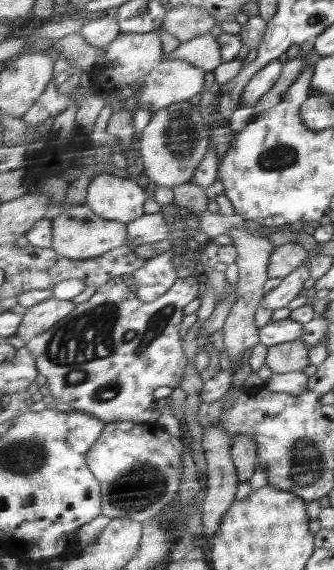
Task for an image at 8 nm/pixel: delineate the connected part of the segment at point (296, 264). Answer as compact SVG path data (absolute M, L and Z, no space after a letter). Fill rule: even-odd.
M290 242L276 248L271 257L269 275L272 278L283 279L295 273L309 259L310 252L304 245Z

